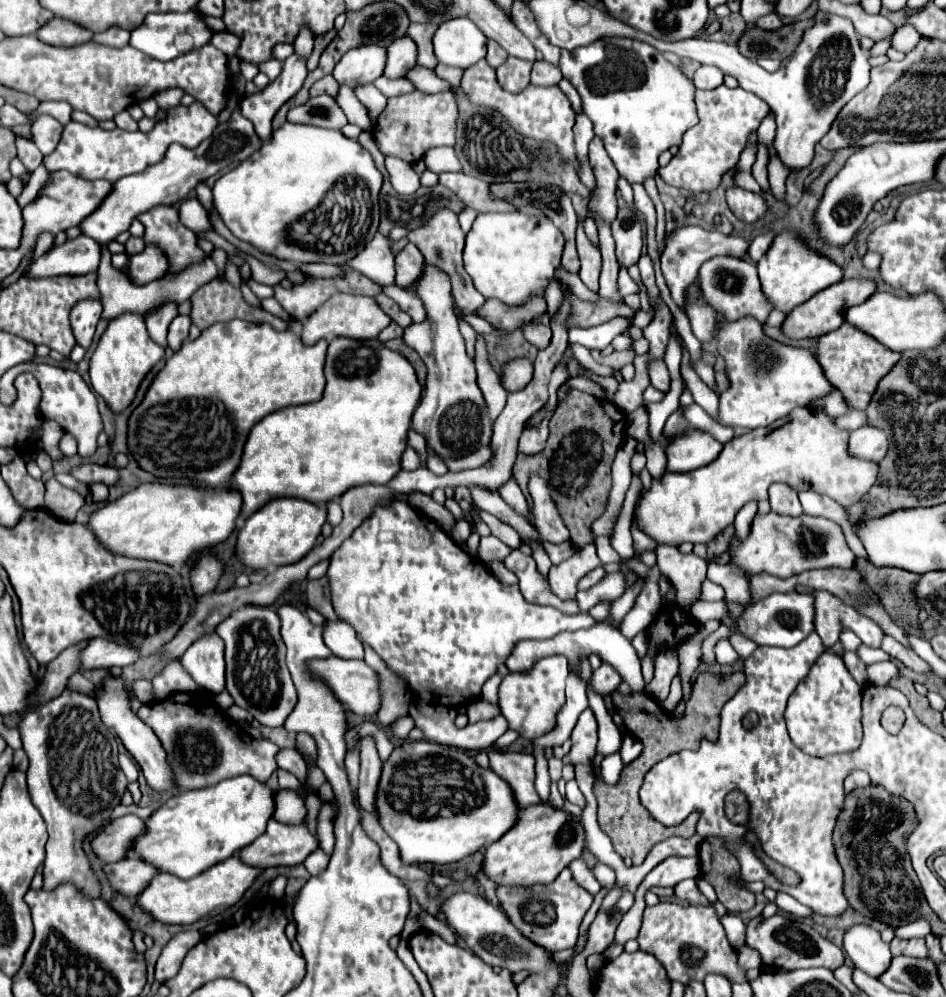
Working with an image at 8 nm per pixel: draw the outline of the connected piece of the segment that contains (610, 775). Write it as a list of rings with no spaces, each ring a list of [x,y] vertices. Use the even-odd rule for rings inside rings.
[[[620,750],[618,754],[610,754],[602,760],[602,778],[608,782],[608,784],[616,784],[618,782],[618,776],[620,776],[620,770],[624,768],[624,762],[620,758]]]

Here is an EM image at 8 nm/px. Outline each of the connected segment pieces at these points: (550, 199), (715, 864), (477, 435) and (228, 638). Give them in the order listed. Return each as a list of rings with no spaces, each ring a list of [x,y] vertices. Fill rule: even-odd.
[[[504,182],[504,184],[490,184],[492,194],[496,194],[496,198],[504,198],[506,202],[510,202],[514,208],[522,208],[522,206],[534,206],[538,210],[542,210],[550,220],[554,220],[554,224],[560,228],[560,232],[566,238],[566,248],[564,248],[564,256],[562,256],[562,266],[570,272],[570,274],[578,274],[580,270],[580,260],[578,260],[578,252],[574,246],[574,232],[576,232],[576,210],[570,202],[570,196],[558,188],[558,186],[550,186],[544,184],[540,186],[540,182]]]
[[[706,838],[700,846],[700,858],[702,878],[714,886],[718,900],[728,912],[738,914],[754,908],[756,896],[742,886],[740,864],[736,862],[732,850],[720,842],[720,838]]]
[[[426,266],[424,276],[416,282],[416,286],[412,286],[412,290],[406,288],[406,292],[416,294],[428,312],[428,320],[422,324],[412,324],[404,330],[404,342],[420,354],[428,368],[426,392],[412,416],[412,428],[426,438],[426,446],[440,458],[468,456],[472,450],[490,444],[492,422],[488,418],[484,396],[476,384],[474,360],[466,354],[464,338],[452,312],[450,280],[438,268]]]
[[[244,606],[224,618],[216,634],[226,644],[226,690],[234,698],[234,704],[248,710],[262,726],[282,726],[292,706],[296,706],[296,688],[286,666],[286,646],[280,638],[280,618],[276,610]]]

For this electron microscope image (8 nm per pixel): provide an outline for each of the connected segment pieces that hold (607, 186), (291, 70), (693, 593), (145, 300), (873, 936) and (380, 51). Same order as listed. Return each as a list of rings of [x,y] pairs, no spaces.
[[[598,136],[592,138],[590,146],[590,166],[596,176],[596,190],[594,198],[590,200],[590,208],[598,212],[606,222],[612,222],[616,218],[616,182],[618,182],[618,170],[614,168],[612,160],[608,158],[602,140]]]
[[[292,54],[284,62],[284,70],[274,82],[270,82],[262,92],[244,96],[240,108],[242,108],[242,114],[254,124],[258,138],[268,140],[272,136],[274,114],[280,110],[280,106],[286,100],[290,100],[302,88],[306,74],[308,74],[306,58]]]
[[[660,544],[656,548],[658,566],[664,576],[676,586],[678,602],[692,604],[700,594],[700,584],[706,580],[706,562],[696,554],[682,554],[676,546]]]
[[[100,244],[100,266],[98,266],[98,288],[100,288],[100,294],[102,294],[102,306],[104,306],[104,312],[102,312],[102,320],[114,320],[126,312],[136,312],[140,316],[148,314],[148,310],[156,310],[158,302],[178,302],[182,304],[184,300],[188,300],[200,286],[208,284],[212,278],[218,276],[218,268],[214,264],[214,260],[210,256],[204,258],[204,262],[196,262],[176,274],[168,274],[160,280],[154,280],[146,286],[136,286],[132,284],[120,270],[112,268],[110,264],[110,252],[108,252],[108,246],[106,244]]]
[[[854,924],[844,934],[844,952],[862,972],[878,978],[888,970],[892,954],[880,932],[868,924]]]
[[[360,46],[348,50],[344,58],[334,68],[334,78],[338,84],[370,84],[378,76],[384,74],[384,62],[386,62],[386,48],[382,46]]]

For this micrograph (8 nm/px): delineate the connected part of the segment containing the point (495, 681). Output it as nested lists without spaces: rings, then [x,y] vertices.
[[[494,674],[492,678],[488,678],[484,688],[482,688],[482,700],[488,700],[488,702],[496,704],[498,702],[498,686],[500,686],[500,682],[502,682],[500,674]]]

